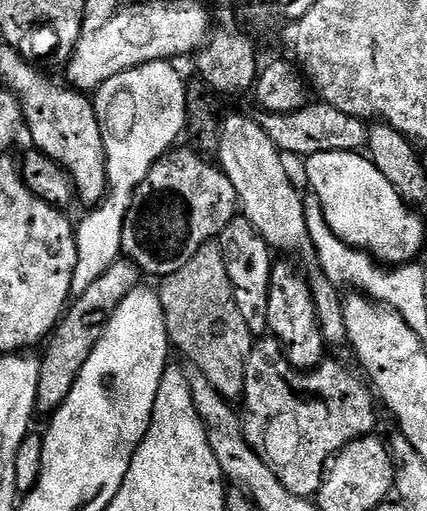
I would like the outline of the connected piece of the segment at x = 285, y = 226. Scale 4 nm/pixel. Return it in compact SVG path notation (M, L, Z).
M248 116L223 117L220 126L220 151L218 153L219 167L224 169L226 178L236 191L239 211L243 219L248 220L258 230L258 234L265 240L269 248L280 254L292 254L288 252L308 252L308 231L306 230L306 214L304 213L304 196L296 189L288 168L284 165L285 157L280 149L274 146L270 134L261 126L259 119L251 120Z

